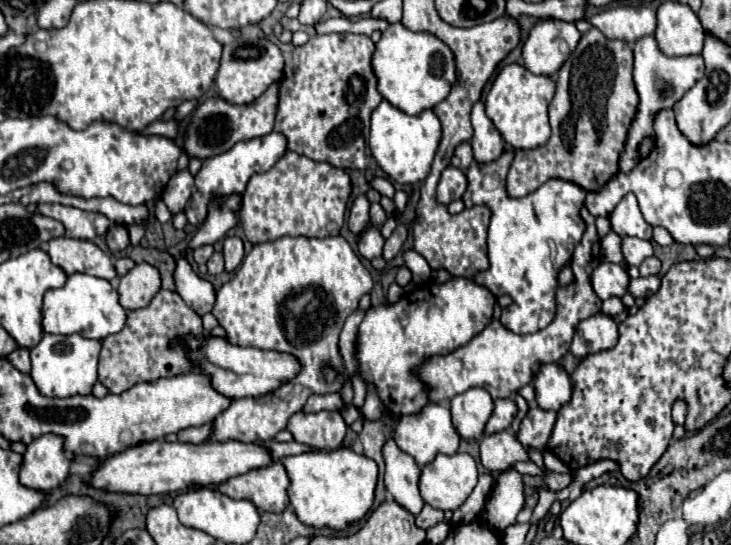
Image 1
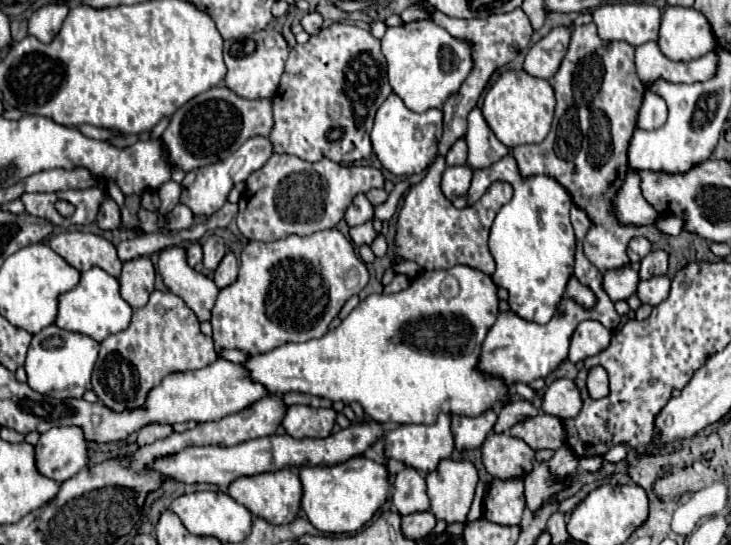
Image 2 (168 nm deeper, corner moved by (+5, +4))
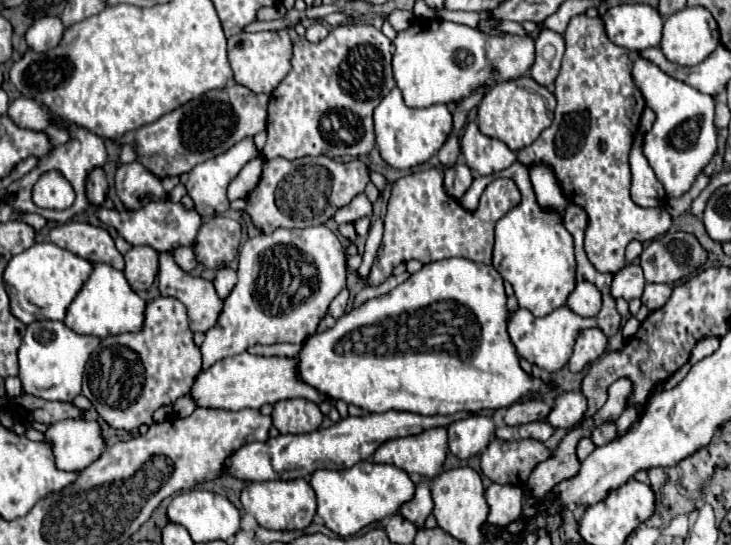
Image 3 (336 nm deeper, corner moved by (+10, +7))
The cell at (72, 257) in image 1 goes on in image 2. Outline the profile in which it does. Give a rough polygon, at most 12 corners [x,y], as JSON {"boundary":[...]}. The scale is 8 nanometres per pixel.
{"boundary":[[81,230],[51,238],[77,270],[99,266],[119,276],[121,260],[103,236]]}

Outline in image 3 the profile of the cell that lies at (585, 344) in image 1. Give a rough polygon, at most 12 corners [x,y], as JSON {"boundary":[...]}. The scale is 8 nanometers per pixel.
{"boundary":[[600,329],[580,331],[568,361],[572,373],[582,371],[606,349]]}

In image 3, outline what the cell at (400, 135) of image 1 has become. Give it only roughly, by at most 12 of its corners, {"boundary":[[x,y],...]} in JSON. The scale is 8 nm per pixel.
{"boundary":[[394,87],[374,109],[394,169],[426,163],[452,131],[446,105],[410,109]]}

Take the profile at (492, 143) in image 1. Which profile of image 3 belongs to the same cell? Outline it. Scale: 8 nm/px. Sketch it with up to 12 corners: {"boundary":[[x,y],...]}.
{"boundary":[[470,121],[462,135],[466,165],[490,175],[516,161],[502,141]]}

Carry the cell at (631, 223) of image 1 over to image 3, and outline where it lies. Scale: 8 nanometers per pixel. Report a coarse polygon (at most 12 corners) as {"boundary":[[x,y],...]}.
{"boundary":[[642,131],[630,151],[630,197],[660,207],[666,191],[642,155]]}

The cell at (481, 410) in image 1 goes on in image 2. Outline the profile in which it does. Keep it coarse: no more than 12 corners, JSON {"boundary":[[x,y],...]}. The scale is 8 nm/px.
{"boundary":[[493,410],[469,418],[451,416],[455,448],[469,452],[481,448],[493,430]]}

